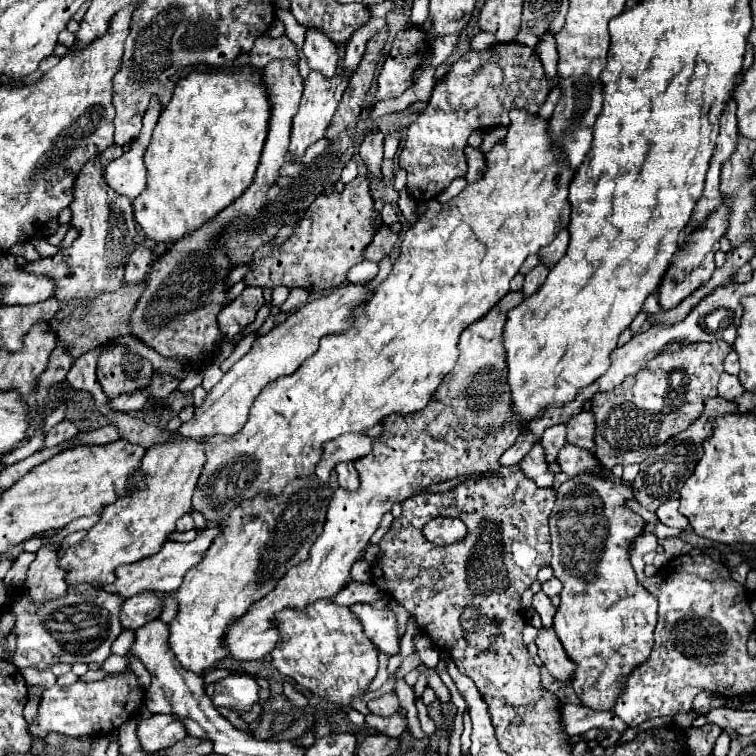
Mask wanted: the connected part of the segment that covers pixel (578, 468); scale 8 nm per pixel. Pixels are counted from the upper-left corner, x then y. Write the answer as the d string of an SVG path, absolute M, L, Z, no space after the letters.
M566 442L566 446L558 452L558 460L556 460L556 462L560 464L562 472L566 472L568 476L576 476L576 474L586 472L586 470L592 468L592 470L602 472L602 474L606 474L608 478L612 478L612 472L610 472L610 470L604 470L604 468L596 462L596 458L592 456L592 452L582 450L582 448L578 448L576 444L570 444L570 442Z

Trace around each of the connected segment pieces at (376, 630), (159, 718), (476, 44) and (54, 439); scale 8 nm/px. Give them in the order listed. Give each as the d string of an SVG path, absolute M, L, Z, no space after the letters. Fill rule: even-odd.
M366 602L352 604L350 612L362 624L366 638L370 638L378 646L380 652L396 654L400 650L394 612L376 610L372 604L366 604Z
M156 714L150 718L138 718L138 740L144 752L158 752L170 748L172 744L186 738L186 730L182 724L170 716Z
M481 32L470 41L471 49L473 50L488 49L494 46L494 44L496 44L496 39L489 32Z
M69 422L59 423L54 426L47 434L44 440L44 448L51 448L57 446L58 444L70 440L70 432L72 430L72 437L76 436L79 433L78 428L72 425Z

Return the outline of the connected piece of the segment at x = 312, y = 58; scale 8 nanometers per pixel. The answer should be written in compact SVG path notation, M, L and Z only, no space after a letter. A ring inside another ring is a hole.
M308 30L302 50L310 70L320 72L324 78L332 78L336 74L338 48L328 38L322 38L322 34L316 30Z

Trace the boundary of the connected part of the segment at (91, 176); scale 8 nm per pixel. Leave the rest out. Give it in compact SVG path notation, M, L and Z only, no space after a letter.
M120 146L106 148L94 162L88 162L74 186L74 202L70 204L72 220L70 226L78 230L78 238L68 248L60 248L52 258L40 258L36 262L28 262L24 268L38 274L50 274L58 282L56 300L60 304L68 304L74 300L92 300L96 296L114 292L122 286L126 258L130 258L134 250L136 222L130 198L114 192L104 178L104 168L110 160L122 154Z

